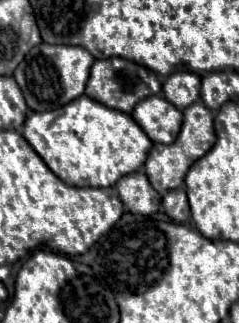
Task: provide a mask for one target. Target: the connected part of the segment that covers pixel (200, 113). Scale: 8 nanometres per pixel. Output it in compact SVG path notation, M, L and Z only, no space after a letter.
M198 101L198 103L192 103L190 107L186 107L184 111L184 123L182 123L182 131L178 135L178 139L172 143L172 145L154 145L152 153L148 155L148 161L144 165L144 173L146 177L150 179L152 187L164 195L166 191L170 189L178 189L182 187L184 183L184 177L190 169L190 165L194 161L198 161L200 157L204 157L212 145L216 143L216 133L214 133L214 117L210 113L210 109Z

